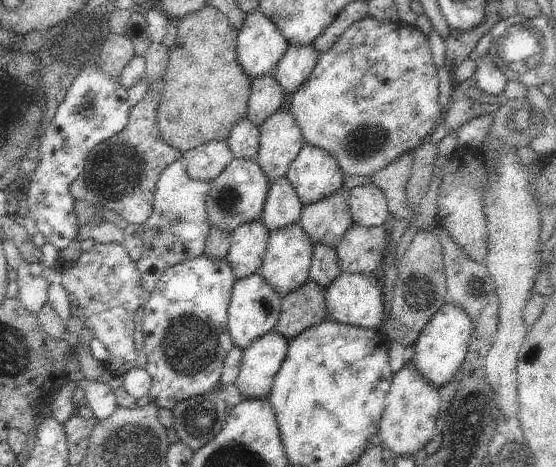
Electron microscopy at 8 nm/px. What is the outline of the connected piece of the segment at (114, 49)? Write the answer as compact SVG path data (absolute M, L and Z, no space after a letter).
M110 33L100 52L99 65L107 72L120 75L127 62L135 55L130 37Z

